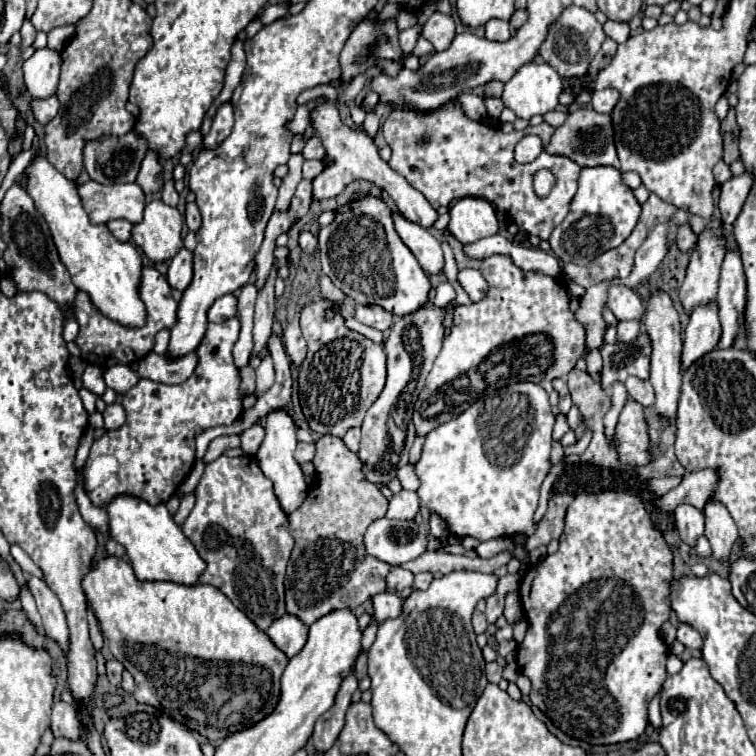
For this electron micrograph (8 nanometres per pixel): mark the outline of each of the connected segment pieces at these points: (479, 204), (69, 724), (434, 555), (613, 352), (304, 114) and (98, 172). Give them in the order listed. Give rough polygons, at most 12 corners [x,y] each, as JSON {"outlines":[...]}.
{"outlines":[[[463,197],[449,209],[449,233],[463,245],[495,235],[489,201]],[[57,701],[51,731],[69,741],[81,739],[73,705]],[[427,551],[409,561],[411,573],[481,571],[507,565],[509,551],[491,559]],[[651,341],[603,345],[601,387],[649,379]],[[307,105],[297,109],[289,129],[293,133],[303,133],[309,123]],[[137,131],[87,141],[97,183],[131,183],[147,153]]]}

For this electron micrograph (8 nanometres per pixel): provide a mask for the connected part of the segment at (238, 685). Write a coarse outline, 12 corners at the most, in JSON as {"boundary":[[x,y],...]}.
{"boundary":[[93,557],[83,591],[135,699],[209,741],[287,665],[219,589]]}

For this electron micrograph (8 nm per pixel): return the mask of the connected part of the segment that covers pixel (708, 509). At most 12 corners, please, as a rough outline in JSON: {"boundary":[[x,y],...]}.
{"boundary":[[705,503],[705,537],[713,559],[727,561],[739,537],[727,507]]}

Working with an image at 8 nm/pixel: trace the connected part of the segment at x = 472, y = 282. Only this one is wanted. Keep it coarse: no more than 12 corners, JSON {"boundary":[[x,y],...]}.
{"boundary":[[461,269],[459,283],[471,297],[487,295],[487,281],[477,269]]}

